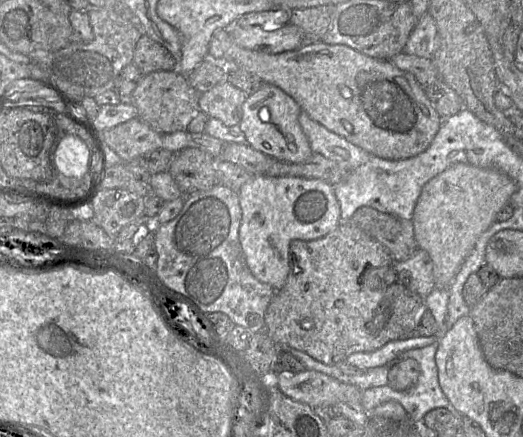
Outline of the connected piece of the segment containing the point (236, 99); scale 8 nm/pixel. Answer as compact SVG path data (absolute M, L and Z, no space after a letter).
M224 80L199 95L198 109L209 118L215 118L225 126L233 127L241 120L242 105L248 96L250 95Z

